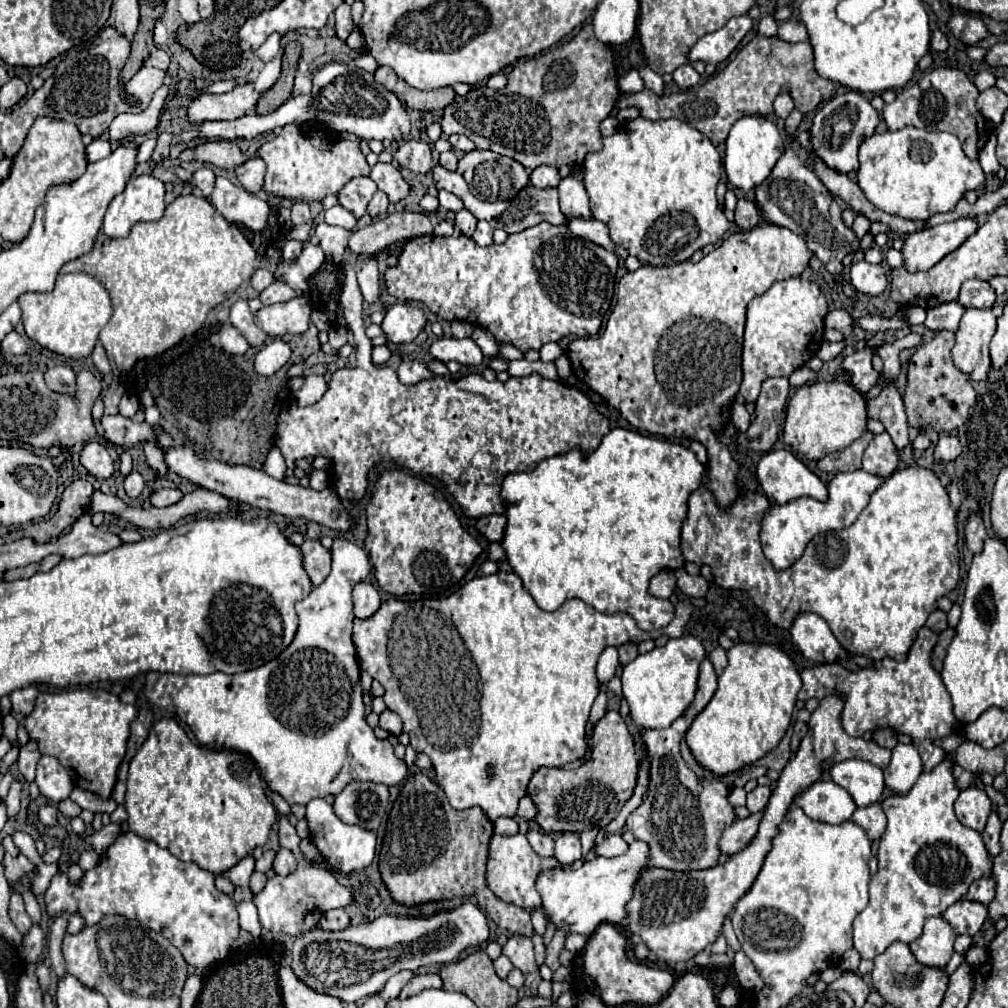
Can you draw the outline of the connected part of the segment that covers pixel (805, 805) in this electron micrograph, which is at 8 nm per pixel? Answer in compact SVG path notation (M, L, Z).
M816 781L794 797L794 803L806 811L810 819L838 825L848 821L856 809L850 793L834 781Z

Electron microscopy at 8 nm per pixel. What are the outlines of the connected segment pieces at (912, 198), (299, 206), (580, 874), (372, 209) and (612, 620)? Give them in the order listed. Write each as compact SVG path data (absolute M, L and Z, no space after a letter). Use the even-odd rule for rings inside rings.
M904 127L900 131L874 133L860 145L858 185L864 195L884 213L904 219L928 219L936 213L954 211L966 191L984 187L986 173L978 159L968 159L956 135Z
M296 201L294 207L292 207L292 227L302 225L302 223L306 223L308 219L310 219L310 207L308 207L308 203Z
M634 841L628 853L608 859L598 857L586 861L578 869L566 871L562 867L542 871L536 879L536 889L542 897L542 913L546 923L552 923L556 929L562 929L566 935L580 933L590 937L600 923L620 923L626 917L626 903L632 897L634 883L644 867L648 867L648 845Z
M376 191L376 195L370 199L370 203L368 203L368 207L366 207L368 215L370 215L372 219L376 219L376 217L380 217L380 215L386 215L386 209L388 209L388 197L386 197L386 193Z
M498 571L494 575L482 575L474 577L468 581L464 587L460 587L456 593L444 599L418 599L418 601L400 601L400 599L388 599L380 605L380 609L370 617L370 619L356 619L354 621L354 633L352 641L358 651L358 657L362 659L360 667L368 671L374 679L378 679L384 687L384 703L390 711L398 713L402 723L404 723L404 733L410 735L410 745L414 747L416 753L426 753L432 761L432 767L436 771L436 781L446 793L450 805L454 809L468 809L474 805L480 805L484 809L484 815L494 821L498 817L514 817L518 801L526 795L526 785L532 777L532 773L542 767L564 767L566 763L572 763L586 753L586 735L584 735L584 725L590 715L590 707L600 691L600 683L596 679L596 663L600 653L606 647L620 647L624 643L640 643L644 639L656 639L664 635L664 629L646 633L638 629L636 621L626 615L626 613L614 613L614 615L604 615L584 603L582 599L568 599L560 609L546 613L542 611L532 595L524 589L522 581L514 573L504 573ZM494 763L494 783L486 779L486 767Z

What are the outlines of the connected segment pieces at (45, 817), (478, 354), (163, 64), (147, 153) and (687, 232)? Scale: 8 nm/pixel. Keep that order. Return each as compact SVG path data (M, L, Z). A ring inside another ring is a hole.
M44 803L44 805L38 809L38 817L40 817L42 825L48 825L48 827L56 823L56 813L58 813L58 809L56 809L54 803Z
M446 337L436 339L430 347L430 353L444 363L454 359L462 365L480 365L484 359L480 347L470 337L466 337L466 339L452 339L452 337L450 339L446 339Z
M156 49L150 57L148 57L148 65L152 65L152 67L158 67L158 69L168 69L168 65L170 65L170 57L166 55L166 51L162 51L162 49Z
M150 137L150 139L146 139L146 141L140 145L140 151L138 151L138 163L150 161L152 151L154 151L154 145L156 145L156 137Z
M639 116L618 127L610 137L604 137L604 147L598 153L588 153L584 161L584 187L592 201L592 217L606 223L610 239L628 249L650 265L672 265L690 259L694 251L708 243L720 241L730 229L730 221L718 207L716 185L720 181L722 159L716 147L688 123L679 119L651 121Z

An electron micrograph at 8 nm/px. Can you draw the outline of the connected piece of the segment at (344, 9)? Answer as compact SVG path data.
M342 3L336 11L336 35L342 39L342 41L346 41L346 37L352 33L352 29L354 29L354 21L352 21L352 17L350 17L350 5L348 3Z

